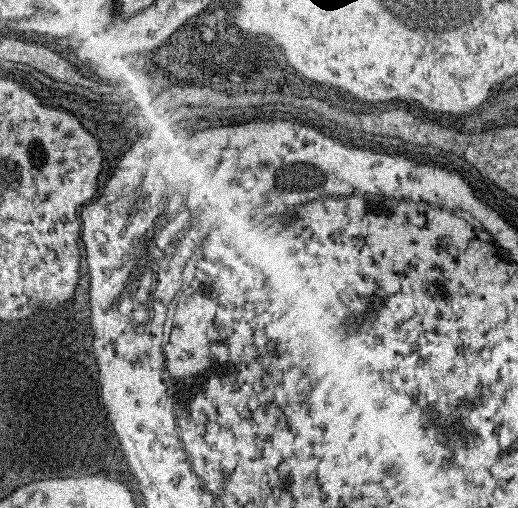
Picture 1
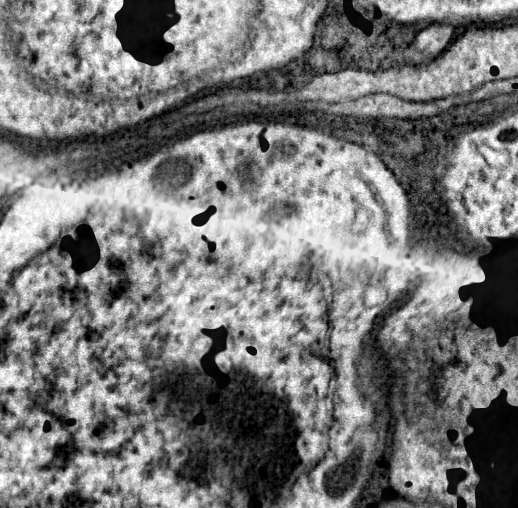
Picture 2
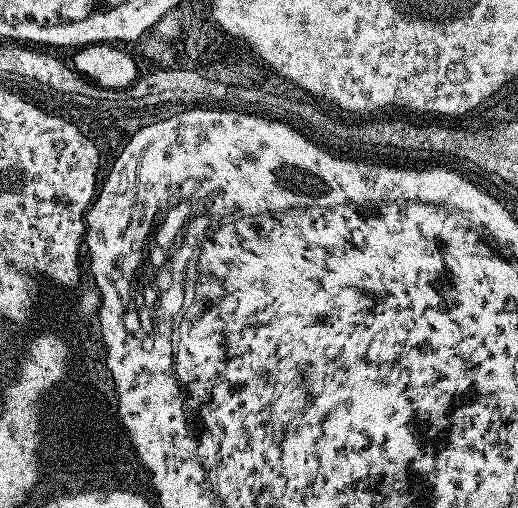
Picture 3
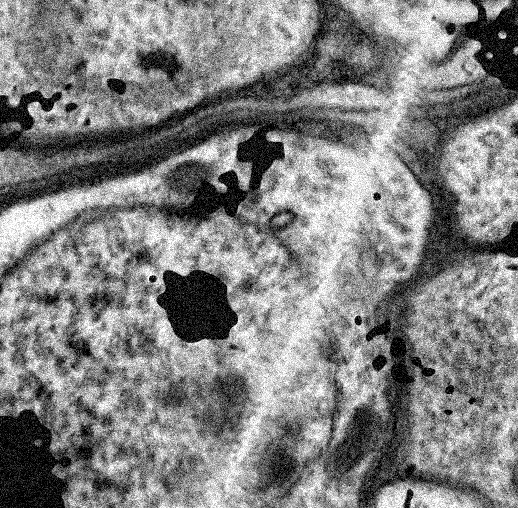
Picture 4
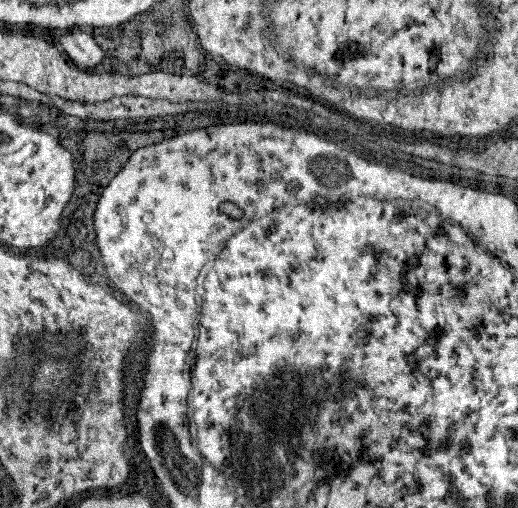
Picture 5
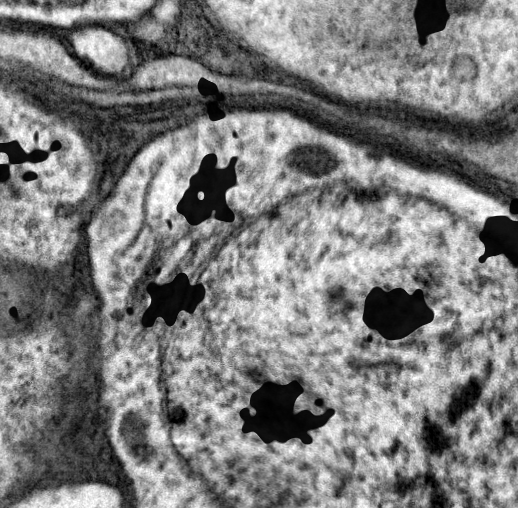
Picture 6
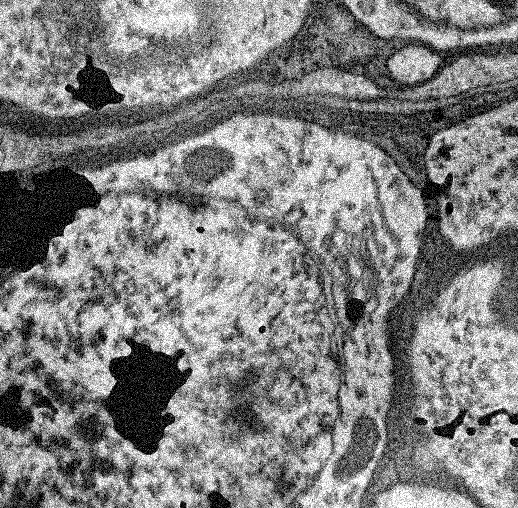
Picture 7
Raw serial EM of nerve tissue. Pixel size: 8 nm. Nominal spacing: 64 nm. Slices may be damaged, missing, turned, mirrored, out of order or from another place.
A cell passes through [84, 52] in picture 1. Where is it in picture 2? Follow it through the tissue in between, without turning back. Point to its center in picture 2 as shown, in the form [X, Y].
[434, 39]

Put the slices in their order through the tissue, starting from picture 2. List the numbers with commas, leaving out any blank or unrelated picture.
2, 5, 4, 7, 6, 3, 1

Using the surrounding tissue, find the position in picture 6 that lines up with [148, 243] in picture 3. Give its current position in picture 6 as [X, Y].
[153, 262]

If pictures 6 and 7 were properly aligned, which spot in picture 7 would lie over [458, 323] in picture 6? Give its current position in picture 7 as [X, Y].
[65, 328]

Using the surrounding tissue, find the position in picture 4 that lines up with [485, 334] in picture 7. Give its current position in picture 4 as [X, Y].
[507, 313]

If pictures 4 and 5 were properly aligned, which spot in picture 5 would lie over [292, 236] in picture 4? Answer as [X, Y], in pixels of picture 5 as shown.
[221, 226]

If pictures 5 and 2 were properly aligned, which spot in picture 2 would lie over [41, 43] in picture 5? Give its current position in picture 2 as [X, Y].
[467, 41]

